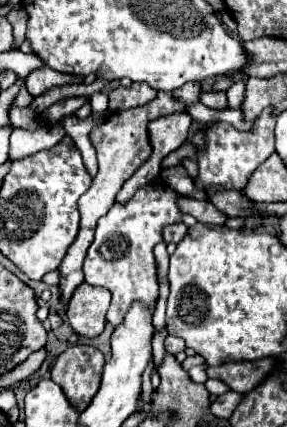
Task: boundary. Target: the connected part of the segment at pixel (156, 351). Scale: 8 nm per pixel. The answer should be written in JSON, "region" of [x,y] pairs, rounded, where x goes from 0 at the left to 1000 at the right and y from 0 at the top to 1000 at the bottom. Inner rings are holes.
{"region":[[[568,775],[568,780],[554,780],[554,785],[540,780],[540,789],[533,789],[533,869],[554,864],[554,850],[568,850],[575,831],[582,831],[582,822],[575,822],[575,813],[568,813],[575,789],[582,789],[582,775]]]}

